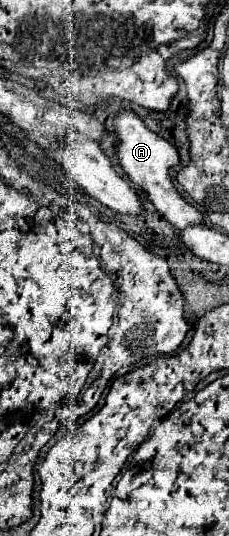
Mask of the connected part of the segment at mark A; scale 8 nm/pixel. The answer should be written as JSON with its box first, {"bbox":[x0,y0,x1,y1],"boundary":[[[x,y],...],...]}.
{"bbox":[115,111,201,229],"boundary":[[[121,111],[115,117],[115,137],[119,139],[119,147],[117,147],[117,157],[119,163],[123,167],[123,171],[129,175],[129,179],[143,187],[143,191],[147,193],[149,201],[155,205],[155,209],[175,227],[175,229],[185,229],[189,225],[201,225],[201,213],[189,205],[187,201],[183,201],[183,197],[179,195],[179,191],[173,187],[173,179],[171,179],[171,169],[177,167],[181,163],[179,159],[179,151],[165,139],[161,139],[159,135],[155,135],[153,131],[149,131],[143,121],[133,113],[133,111]]]}

